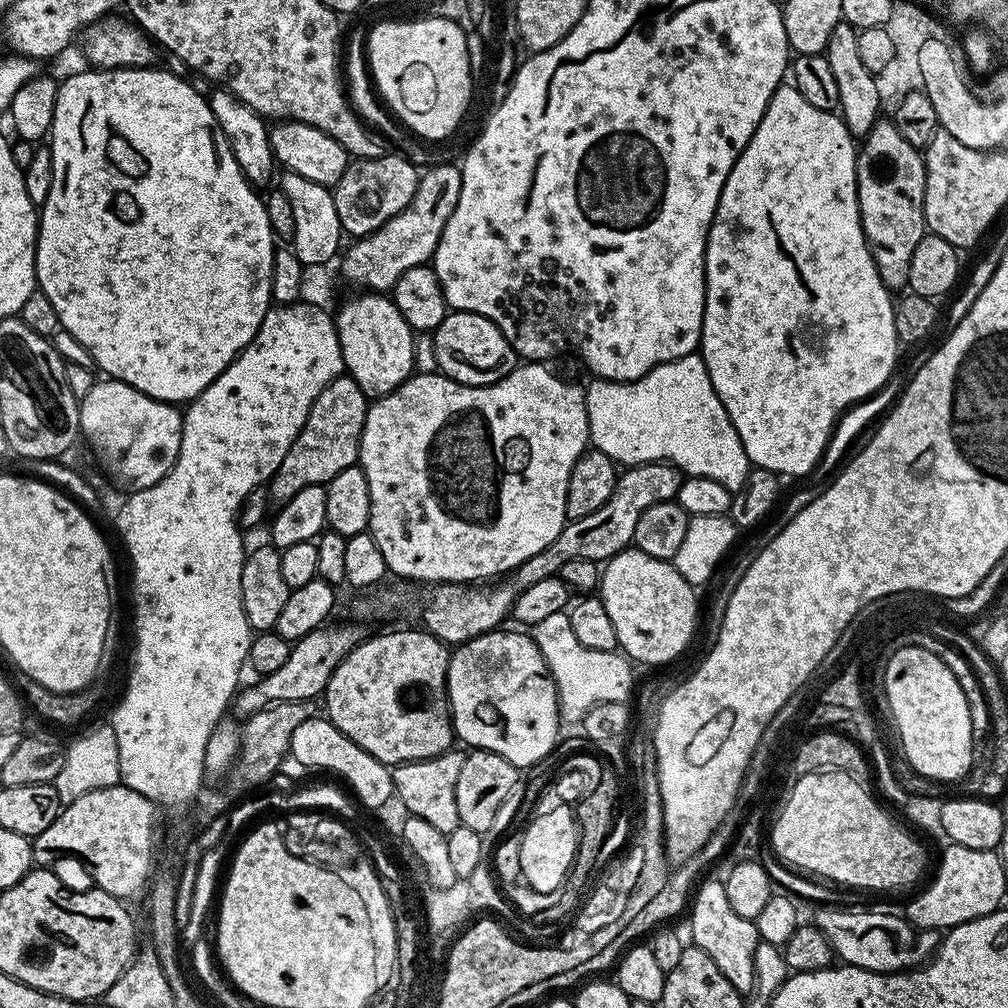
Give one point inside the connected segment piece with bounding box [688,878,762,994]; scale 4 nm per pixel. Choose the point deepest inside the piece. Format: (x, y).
(731, 941)

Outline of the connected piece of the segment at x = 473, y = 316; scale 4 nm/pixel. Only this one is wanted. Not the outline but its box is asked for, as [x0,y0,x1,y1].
[431,311,518,384]

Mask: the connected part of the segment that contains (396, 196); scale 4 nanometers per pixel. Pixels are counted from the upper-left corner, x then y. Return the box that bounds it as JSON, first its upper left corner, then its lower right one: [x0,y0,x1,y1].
[332,154,421,238]

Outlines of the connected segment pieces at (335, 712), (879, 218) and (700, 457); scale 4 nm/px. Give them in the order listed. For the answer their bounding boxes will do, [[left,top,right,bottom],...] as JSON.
[[326,630,454,766],[856,119,926,270],[584,354,750,494]]

